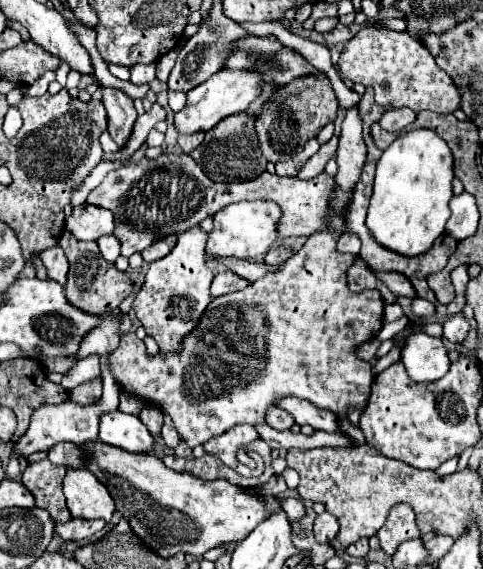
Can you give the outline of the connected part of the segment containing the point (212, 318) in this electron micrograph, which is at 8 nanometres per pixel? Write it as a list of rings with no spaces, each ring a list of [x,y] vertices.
[[[352,107],[342,123],[342,133],[340,133],[340,145],[338,145],[338,175],[336,175],[336,181],[338,181],[338,193],[334,195],[334,203],[330,205],[332,207],[332,231],[326,231],[326,233],[314,233],[308,237],[308,241],[304,243],[304,247],[292,255],[278,271],[274,273],[266,273],[262,279],[250,283],[246,289],[242,291],[236,291],[236,293],[230,293],[230,295],[222,295],[222,297],[216,297],[210,301],[210,305],[206,307],[206,311],[202,313],[198,325],[184,337],[182,341],[182,349],[178,351],[172,351],[172,353],[158,353],[154,357],[150,357],[146,353],[146,345],[144,341],[140,341],[136,337],[136,333],[130,333],[130,335],[122,335],[120,337],[120,345],[118,349],[110,355],[110,371],[114,375],[114,379],[118,381],[120,389],[124,395],[130,395],[130,397],[136,397],[140,401],[144,401],[146,405],[158,405],[166,415],[172,417],[174,421],[174,427],[180,435],[182,441],[188,443],[190,449],[194,449],[196,445],[202,445],[206,441],[210,441],[212,437],[218,437],[222,433],[226,433],[230,427],[234,425],[242,425],[242,423],[248,423],[248,425],[260,425],[260,423],[266,423],[266,411],[268,407],[276,405],[280,399],[284,397],[300,397],[300,399],[308,399],[312,403],[316,403],[320,409],[328,409],[332,413],[336,413],[338,417],[346,417],[348,415],[348,409],[350,407],[358,407],[360,411],[366,407],[368,403],[368,397],[370,397],[370,387],[372,387],[372,381],[374,381],[374,373],[372,373],[372,365],[364,359],[360,359],[356,355],[358,347],[366,341],[372,341],[380,329],[382,329],[382,323],[384,323],[384,301],[380,297],[378,291],[374,289],[364,289],[360,293],[352,293],[348,289],[348,269],[354,261],[354,255],[342,255],[336,251],[336,241],[342,233],[342,227],[344,227],[344,217],[342,217],[342,209],[346,207],[346,203],[350,201],[350,191],[354,187],[354,183],[358,181],[358,175],[360,175],[360,169],[362,169],[362,163],[366,161],[366,145],[364,145],[364,139],[362,139],[362,121],[358,119],[358,109]]]

